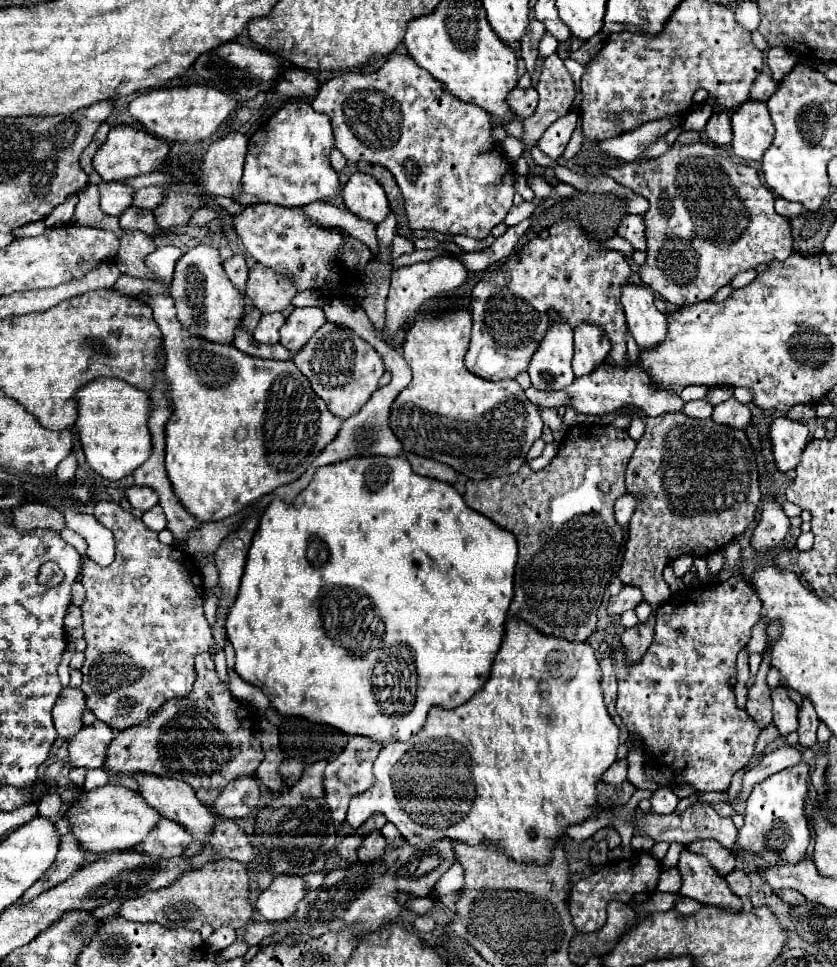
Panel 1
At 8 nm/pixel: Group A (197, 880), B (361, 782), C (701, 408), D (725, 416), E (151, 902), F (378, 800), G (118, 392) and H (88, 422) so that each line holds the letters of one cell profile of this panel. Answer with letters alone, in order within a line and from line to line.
A E
B
C
D
F
G H

